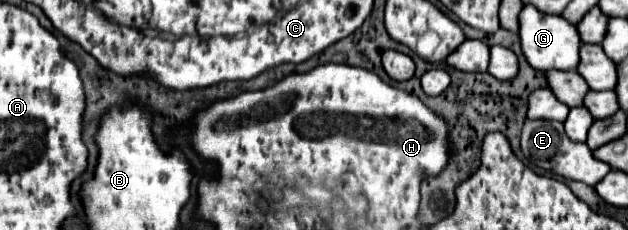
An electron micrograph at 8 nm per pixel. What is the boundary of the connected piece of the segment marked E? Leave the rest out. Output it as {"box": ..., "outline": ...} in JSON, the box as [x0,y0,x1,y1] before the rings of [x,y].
{"box":[522,120,612,186],"outline":[[[526,120],[522,128],[522,152],[532,164],[562,178],[580,180],[588,186],[596,186],[600,178],[604,178],[612,170],[606,162],[596,160],[592,156],[592,150],[584,142],[572,142],[564,132],[564,124],[554,120]]]}

